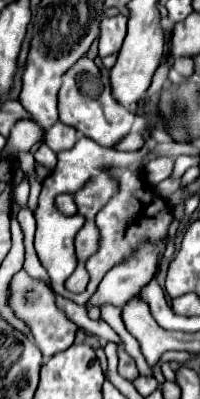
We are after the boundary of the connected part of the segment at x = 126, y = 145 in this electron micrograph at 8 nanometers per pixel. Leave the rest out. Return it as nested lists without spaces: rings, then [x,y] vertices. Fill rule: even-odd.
[[[133,129],[129,135],[125,135],[119,141],[119,145],[113,145],[113,149],[117,149],[117,151],[135,151],[135,149],[141,149],[145,145],[145,141],[141,137],[143,135],[137,129]]]

